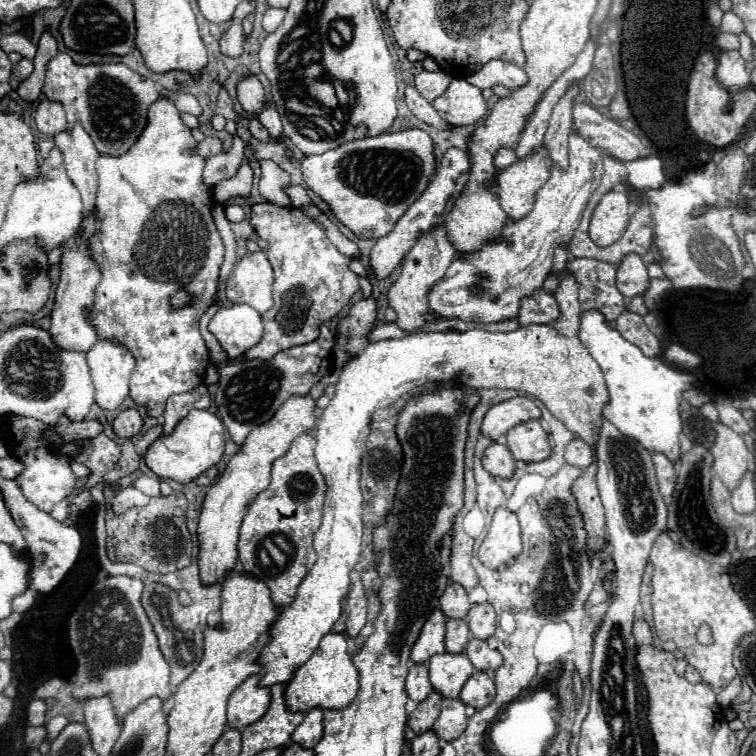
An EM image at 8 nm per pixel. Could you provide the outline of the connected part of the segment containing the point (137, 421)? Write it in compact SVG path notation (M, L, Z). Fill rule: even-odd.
M136 408L122 410L114 420L114 432L120 438L132 438L142 430L142 416Z

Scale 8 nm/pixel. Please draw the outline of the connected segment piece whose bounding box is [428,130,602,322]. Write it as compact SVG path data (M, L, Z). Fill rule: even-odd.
M578 132L570 134L570 166L568 170L552 168L548 182L538 190L534 208L518 222L508 222L502 238L484 242L476 252L462 254L448 268L446 276L434 284L428 294L430 308L440 318L500 322L518 316L522 296L530 296L542 288L552 272L554 248L566 246L580 224L588 198L598 188L602 176L602 152L590 146Z

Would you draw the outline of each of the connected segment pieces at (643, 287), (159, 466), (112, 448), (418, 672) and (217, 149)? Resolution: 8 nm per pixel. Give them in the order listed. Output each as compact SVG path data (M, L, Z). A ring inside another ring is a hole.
M628 254L618 268L616 284L618 284L618 290L626 298L644 294L650 286L650 276L648 276L648 270L646 270L646 262L638 254Z
M192 410L184 420L180 420L172 434L164 434L150 444L148 452L144 454L146 464L160 478L172 478L180 484L188 484L190 480L204 474L210 466L220 462L224 454L224 434L226 426L216 414L208 410Z
M98 434L96 438L84 442L84 450L76 460L86 464L92 470L92 474L88 476L88 480L84 484L86 488L92 488L98 482L102 482L102 478L108 470L112 470L116 466L116 462L120 460L120 446L106 434Z
M412 664L410 666L408 676L406 676L406 692L408 692L410 700L414 700L416 704L422 702L432 692L426 664Z
M216 136L206 138L206 140L200 142L198 148L196 148L196 152L198 152L200 156L204 156L204 158L210 158L210 156L214 156L214 154L220 154L222 150L224 150L224 142L222 142L220 138L216 138Z

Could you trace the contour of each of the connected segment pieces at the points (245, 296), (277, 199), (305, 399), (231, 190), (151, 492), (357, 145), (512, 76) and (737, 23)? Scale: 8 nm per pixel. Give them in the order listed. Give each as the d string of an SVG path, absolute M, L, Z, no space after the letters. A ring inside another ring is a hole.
M264 252L246 254L234 268L226 282L226 296L230 302L242 302L256 308L264 327L264 314L272 308L272 266Z
M260 160L260 168L262 168L260 196L266 202L278 204L278 206L290 206L290 200L282 192L284 184L292 184L290 182L290 174L284 168L280 168L276 162L272 162L272 160Z
M310 394L290 396L268 422L256 426L250 432L246 442L240 446L240 452L230 458L224 474L210 486L202 502L202 512L198 522L198 540L200 540L198 564L200 564L200 576L204 584L222 582L226 574L234 568L238 560L236 542L238 542L238 530L240 530L242 518L248 506L252 504L252 500L268 486L272 462L288 452L296 436L306 434L316 426L314 408L316 408L316 400Z
M244 160L236 176L232 176L230 180L218 182L218 186L214 188L214 198L222 204L222 194L248 196L248 192L250 192L250 182L252 182L252 168L250 168L248 162Z
M140 476L136 482L134 482L136 488L140 488L146 496L158 496L160 490L158 490L158 480L156 478L148 478L148 476Z
M408 128L346 142L318 156L304 156L304 182L330 204L334 216L360 238L386 236L426 190L434 170L434 144L426 130Z
M490 60L478 72L470 74L468 82L478 88L492 88L496 84L502 84L510 90L516 90L528 82L528 74L524 68L518 68L506 60Z
M724 12L724 18L722 18L722 24L720 24L718 30L720 32L730 32L730 34L742 34L744 24L734 12Z

